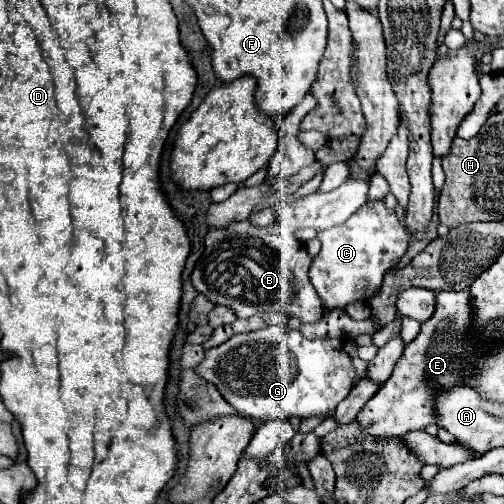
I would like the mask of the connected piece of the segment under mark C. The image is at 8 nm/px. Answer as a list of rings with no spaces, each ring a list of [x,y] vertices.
[[[367,202],[363,204],[363,208],[359,208],[359,212],[355,212],[345,224],[331,228],[327,232],[319,234],[319,240],[323,242],[321,252],[315,256],[311,268],[309,268],[309,280],[317,292],[317,296],[323,302],[325,310],[333,310],[333,308],[345,308],[351,302],[357,300],[369,300],[375,292],[375,288],[381,286],[383,274],[393,268],[391,262],[395,258],[401,258],[407,254],[409,248],[409,236],[405,232],[405,228],[399,224],[397,214],[387,210],[383,202]]]

